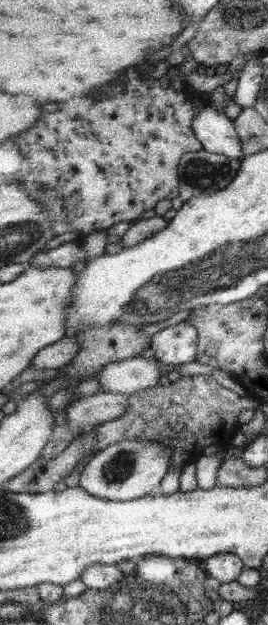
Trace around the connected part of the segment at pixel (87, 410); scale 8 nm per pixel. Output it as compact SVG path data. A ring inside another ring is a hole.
M99 392L94 395L84 396L72 402L67 408L68 418L71 421L71 426L75 430L85 430L87 426L102 425L111 421L122 418L131 406L131 395L129 394L115 394L115 392Z

